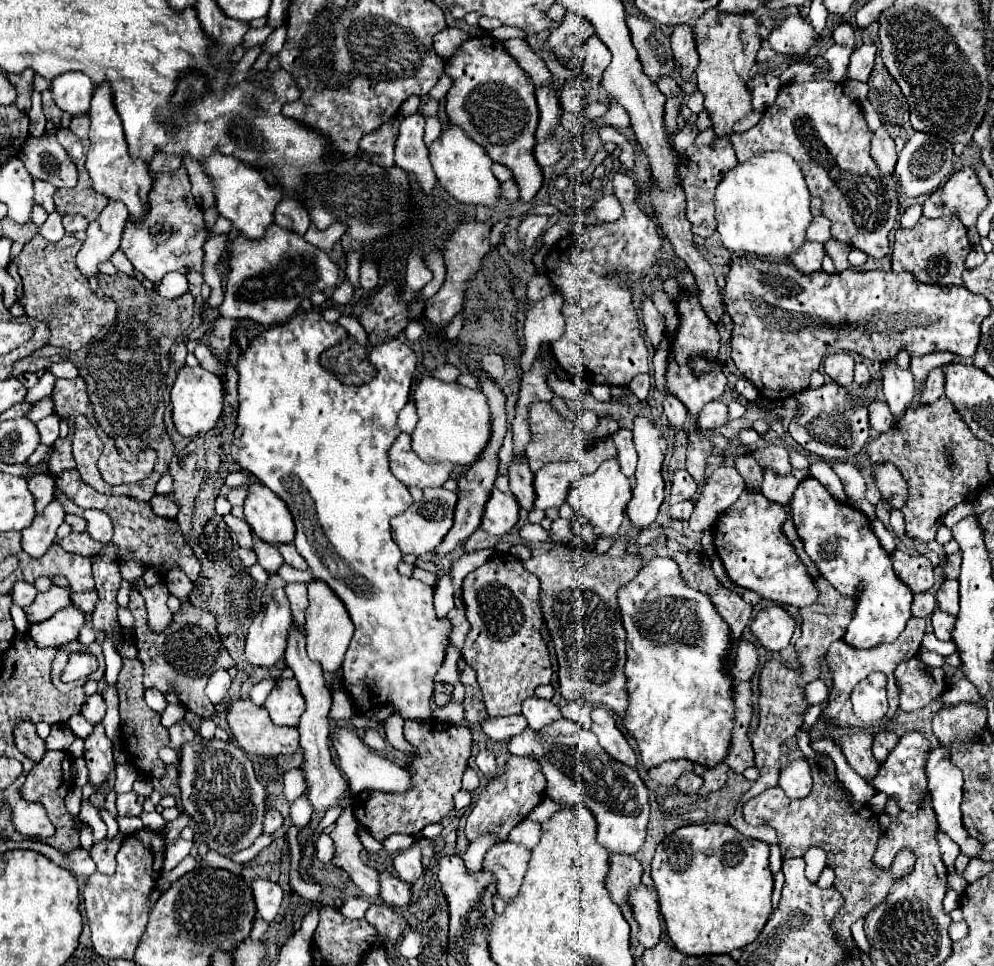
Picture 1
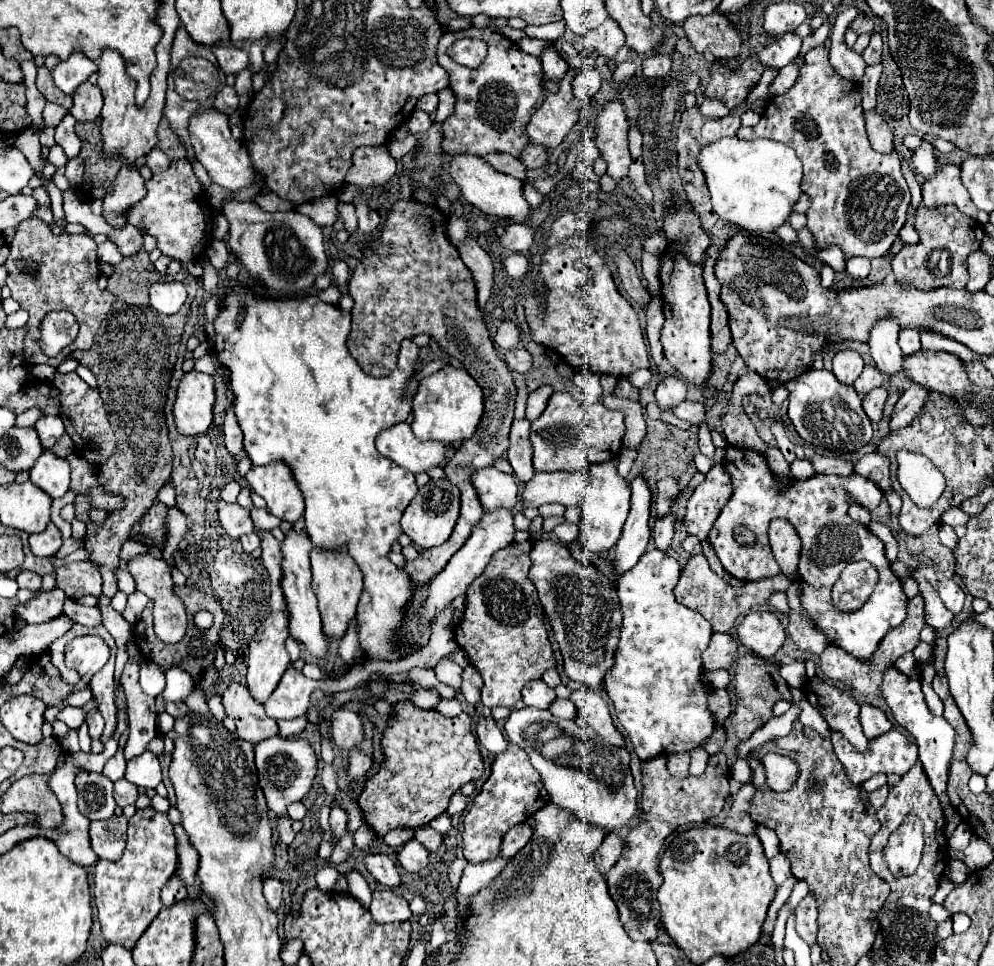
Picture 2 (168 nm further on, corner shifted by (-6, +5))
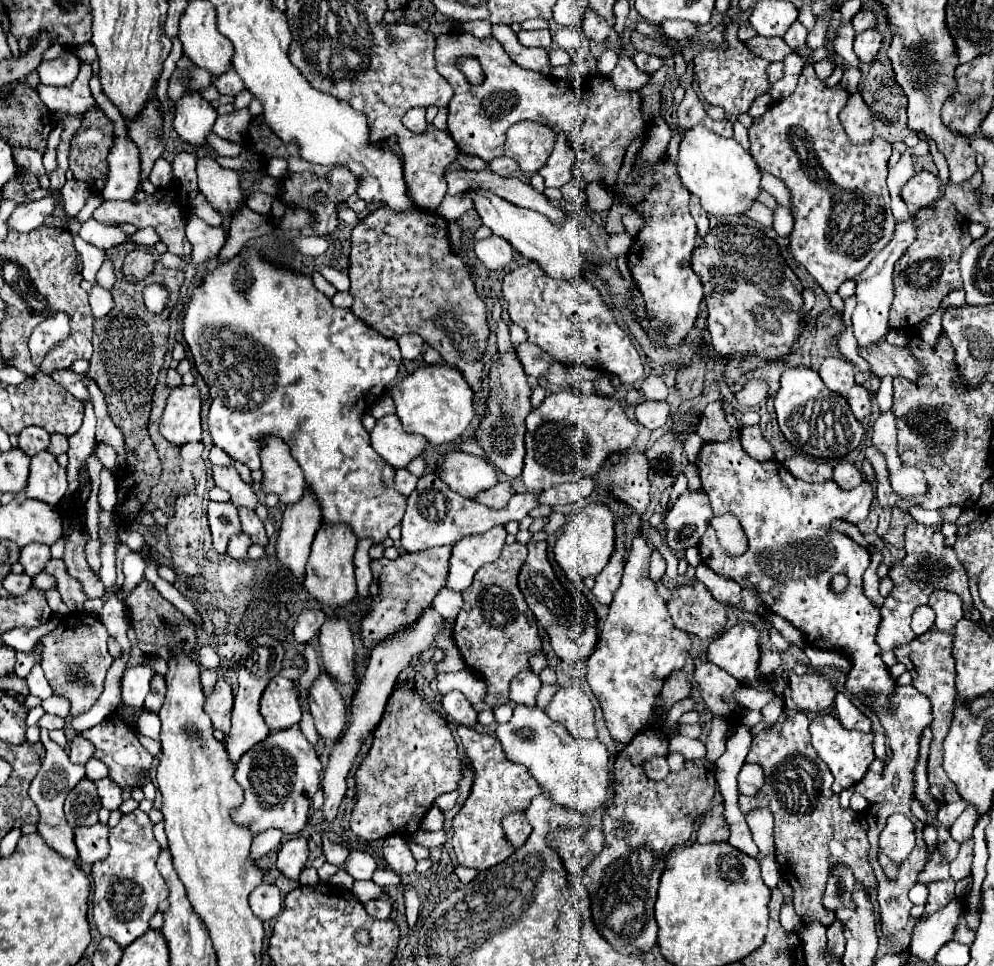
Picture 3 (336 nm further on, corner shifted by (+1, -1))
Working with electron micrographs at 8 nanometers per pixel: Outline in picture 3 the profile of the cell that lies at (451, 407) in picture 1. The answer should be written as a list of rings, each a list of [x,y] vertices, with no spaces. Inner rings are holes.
[[[425,365],[415,369],[403,381],[395,383],[387,391],[397,407],[397,417],[403,423],[403,429],[409,433],[423,435],[433,445],[443,445],[459,439],[473,419],[471,397],[473,391],[465,377],[449,365]]]

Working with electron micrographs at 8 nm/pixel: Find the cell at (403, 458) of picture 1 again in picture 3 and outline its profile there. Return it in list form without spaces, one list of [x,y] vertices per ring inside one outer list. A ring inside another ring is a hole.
[[[385,415],[377,419],[371,431],[371,445],[389,465],[399,469],[421,455],[427,441],[425,437],[405,433],[397,415]]]

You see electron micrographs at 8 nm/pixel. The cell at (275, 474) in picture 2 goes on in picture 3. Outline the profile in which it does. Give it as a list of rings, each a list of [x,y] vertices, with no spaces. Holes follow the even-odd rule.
[[[265,435],[263,439],[265,441],[263,441],[261,451],[259,451],[261,471],[265,475],[265,479],[263,479],[263,491],[265,493],[277,493],[281,505],[291,505],[291,503],[295,503],[295,501],[299,501],[303,497],[303,491],[305,491],[305,475],[303,475],[303,469],[293,459],[293,455],[289,451],[289,445],[281,437]]]

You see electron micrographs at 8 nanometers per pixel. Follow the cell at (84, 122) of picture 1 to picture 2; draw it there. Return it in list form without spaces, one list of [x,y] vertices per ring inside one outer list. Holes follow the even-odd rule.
[[[84,83],[84,87],[80,87],[80,91],[76,91],[76,95],[72,95],[74,105],[70,109],[70,113],[74,115],[76,121],[80,123],[90,123],[96,121],[102,109],[102,95],[100,89],[92,83]]]

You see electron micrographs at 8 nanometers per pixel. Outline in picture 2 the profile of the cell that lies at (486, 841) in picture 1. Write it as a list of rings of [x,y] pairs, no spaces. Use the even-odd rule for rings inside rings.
[[[492,859],[482,863],[468,863],[460,881],[460,897],[464,901],[470,901],[474,895],[478,895],[482,889],[490,887],[490,883],[502,873],[506,861],[504,859]]]

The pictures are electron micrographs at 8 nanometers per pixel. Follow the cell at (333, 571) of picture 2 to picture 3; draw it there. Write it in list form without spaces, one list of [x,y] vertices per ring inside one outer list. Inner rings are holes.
[[[323,523],[321,529],[315,533],[315,539],[311,543],[311,553],[305,565],[303,585],[317,601],[329,607],[341,607],[355,597],[357,585],[355,585],[355,573],[353,573],[353,555],[357,549],[357,541],[359,541],[357,535],[345,523],[339,523],[339,525]]]

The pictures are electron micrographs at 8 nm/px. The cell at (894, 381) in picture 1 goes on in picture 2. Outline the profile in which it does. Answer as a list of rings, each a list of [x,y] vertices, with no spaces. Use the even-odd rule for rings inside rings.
[[[880,319],[874,323],[870,333],[870,355],[876,367],[888,377],[904,373],[904,353],[898,345],[898,323],[896,319]]]

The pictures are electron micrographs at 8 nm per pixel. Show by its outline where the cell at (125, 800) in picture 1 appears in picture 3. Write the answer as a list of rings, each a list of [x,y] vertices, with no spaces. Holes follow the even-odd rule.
[[[97,779],[95,785],[97,785],[97,793],[99,793],[99,799],[101,799],[101,805],[105,809],[115,811],[123,803],[121,789],[117,785],[113,785],[113,781],[109,781],[109,779]]]

